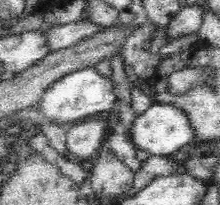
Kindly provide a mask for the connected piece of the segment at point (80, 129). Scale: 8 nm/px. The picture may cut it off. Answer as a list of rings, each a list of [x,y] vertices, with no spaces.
[[[91,121],[72,124],[66,127],[66,139],[63,156],[68,160],[91,158],[104,142],[111,121]]]

